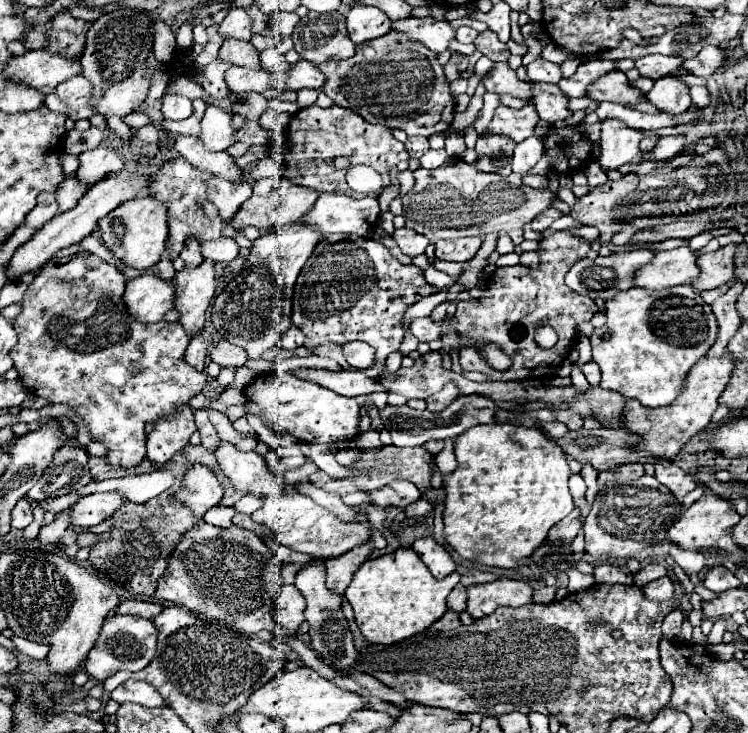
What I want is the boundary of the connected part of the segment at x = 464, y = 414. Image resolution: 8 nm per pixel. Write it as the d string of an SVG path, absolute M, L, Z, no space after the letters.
M469 395L469 397L457 397L447 409L441 413L431 413L431 411L415 411L407 405L403 407L391 407L387 405L385 409L379 411L379 417L383 419L385 429L393 435L393 445L395 447L419 447L425 445L427 441L433 439L455 439L467 429L483 423L493 423L495 419L495 403L489 397L481 395Z

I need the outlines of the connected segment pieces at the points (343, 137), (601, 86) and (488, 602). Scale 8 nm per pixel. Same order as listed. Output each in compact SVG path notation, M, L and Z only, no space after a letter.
M311 105L301 109L297 115L293 115L289 123L289 141L283 157L287 179L295 181L297 185L311 187L319 193L325 191L349 193L349 187L345 183L345 173L335 171L333 167L333 159L337 155L347 155L351 159L351 165L369 165L383 177L387 177L389 171L401 161L409 161L409 153L405 145L391 135L391 129L381 125L371 125L351 109L343 109L337 105L329 109L321 109L317 105Z
M611 71L611 73L599 77L599 81L591 83L591 89L587 89L587 97L595 99L595 101L613 101L613 103L621 103L621 105L637 105L639 99L645 95L627 83L625 73Z
M495 579L467 589L467 613L473 619L491 615L497 607L517 607L531 601L533 589L525 581Z

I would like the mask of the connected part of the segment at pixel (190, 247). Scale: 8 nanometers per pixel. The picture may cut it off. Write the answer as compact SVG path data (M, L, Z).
M187 239L183 251L181 251L181 259L185 261L185 267L199 267L203 263L203 255L199 251L199 241L197 239Z

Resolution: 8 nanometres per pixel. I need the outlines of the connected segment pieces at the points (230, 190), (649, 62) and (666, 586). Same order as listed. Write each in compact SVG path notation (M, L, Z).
M247 175L243 183L231 183L219 177L207 179L207 199L219 209L219 217L223 219L223 223L229 223L249 197L251 197L251 183Z
M645 55L635 61L635 69L649 79L659 79L665 75L671 75L679 69L683 59L677 57L665 57L665 55Z
M661 577L657 581L651 581L651 585L645 585L643 593L651 601L665 601L673 595L673 581L669 577Z

